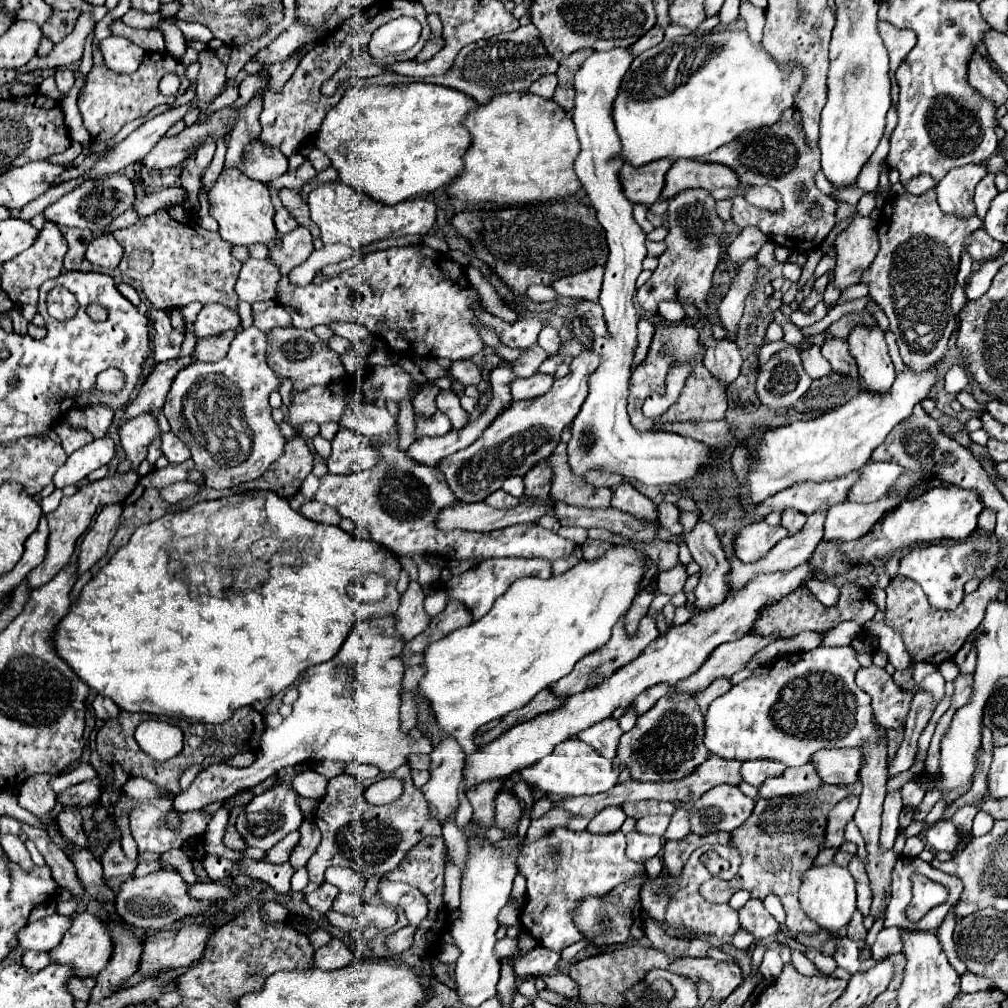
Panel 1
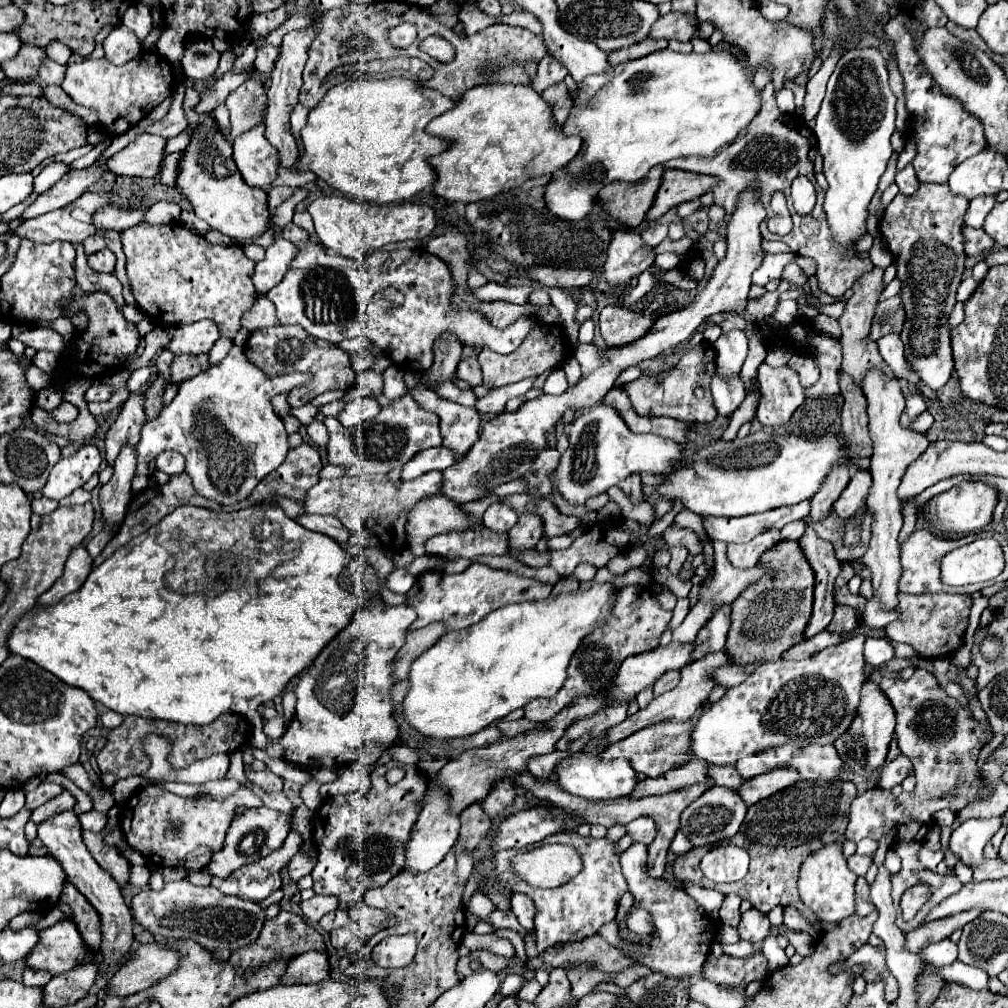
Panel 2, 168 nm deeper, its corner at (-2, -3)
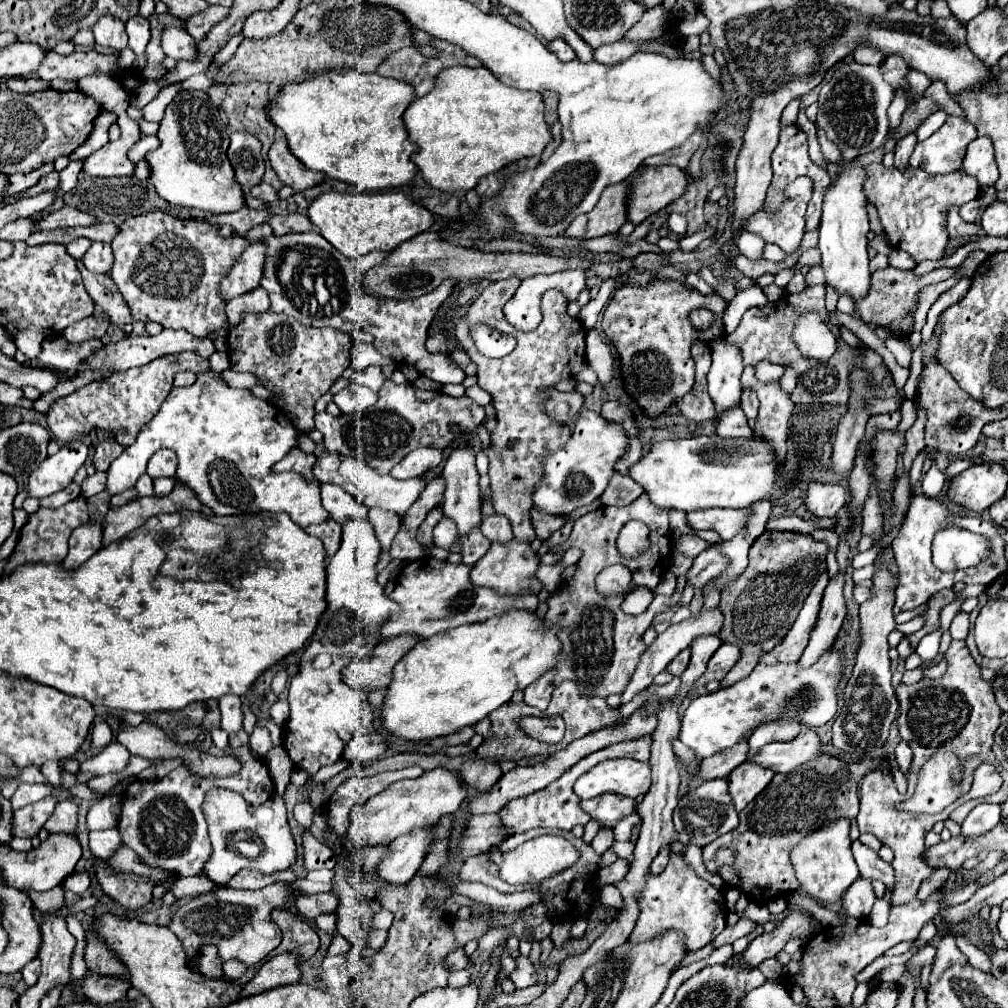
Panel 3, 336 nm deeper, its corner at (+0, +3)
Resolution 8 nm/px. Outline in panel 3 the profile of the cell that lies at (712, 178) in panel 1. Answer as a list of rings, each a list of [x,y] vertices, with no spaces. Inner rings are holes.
[[[676,165],[646,167],[636,175],[628,197],[628,219],[638,225],[652,213],[664,209],[684,195],[688,187],[688,173]]]

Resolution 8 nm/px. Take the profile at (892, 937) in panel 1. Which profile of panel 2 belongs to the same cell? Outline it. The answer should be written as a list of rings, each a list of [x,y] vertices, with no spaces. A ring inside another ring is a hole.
[[[970,909],[970,911],[958,913],[958,915],[950,915],[946,919],[930,921],[930,923],[906,933],[906,949],[910,953],[920,953],[922,947],[926,947],[930,943],[938,943],[938,941],[950,937],[956,929],[962,929],[966,923],[974,921],[982,913],[984,913],[982,909]]]

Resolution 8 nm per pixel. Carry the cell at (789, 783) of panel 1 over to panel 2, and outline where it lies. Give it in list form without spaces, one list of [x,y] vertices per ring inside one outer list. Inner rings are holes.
[[[778,767],[772,773],[762,773],[758,777],[752,777],[750,781],[744,781],[736,791],[742,797],[742,801],[750,807],[750,805],[770,797],[772,793],[786,789],[788,785],[792,785],[796,781],[800,781],[800,775],[794,769]]]

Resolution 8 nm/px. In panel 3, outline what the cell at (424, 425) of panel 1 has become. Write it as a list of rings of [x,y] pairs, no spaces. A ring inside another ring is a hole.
[[[386,381],[378,391],[378,401],[370,409],[354,415],[332,417],[330,413],[316,415],[316,429],[324,435],[324,447],[332,453],[350,455],[368,463],[378,473],[390,473],[390,469],[418,447],[450,447],[458,435],[450,433],[450,427],[458,427],[460,435],[470,433],[484,421],[484,407],[464,397],[450,397],[442,391],[422,391],[410,383],[394,385]],[[332,421],[332,423],[330,423]],[[396,435],[396,447],[394,447]]]

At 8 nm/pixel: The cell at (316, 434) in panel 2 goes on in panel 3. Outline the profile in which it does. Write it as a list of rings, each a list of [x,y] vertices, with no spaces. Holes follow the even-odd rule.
[[[248,313],[244,321],[228,333],[228,355],[232,371],[254,373],[266,389],[280,393],[286,399],[290,421],[302,429],[314,429],[314,403],[330,389],[330,385],[350,365],[352,337],[332,327],[304,327],[286,315]]]

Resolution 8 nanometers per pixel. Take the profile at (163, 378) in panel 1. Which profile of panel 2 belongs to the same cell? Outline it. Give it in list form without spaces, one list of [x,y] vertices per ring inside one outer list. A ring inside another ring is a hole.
[[[130,395],[130,399],[124,403],[118,419],[106,433],[106,451],[104,457],[108,465],[114,463],[120,449],[124,445],[138,445],[140,429],[144,425],[144,395]]]

